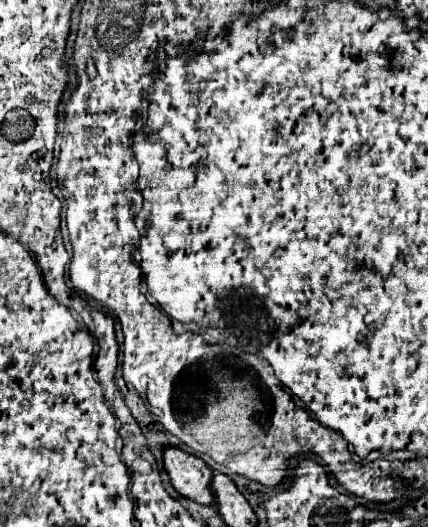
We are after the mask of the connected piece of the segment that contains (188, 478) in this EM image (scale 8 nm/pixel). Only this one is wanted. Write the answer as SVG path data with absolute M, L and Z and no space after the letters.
M165 448L165 470L169 472L173 488L197 504L215 504L211 480L213 470L197 456L179 448Z

